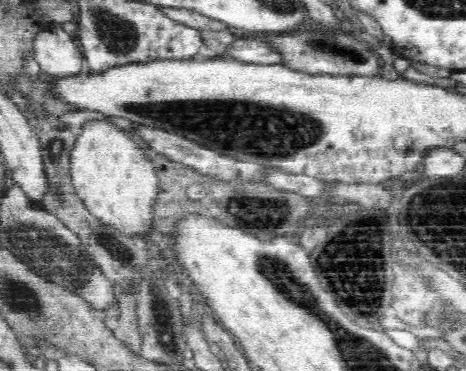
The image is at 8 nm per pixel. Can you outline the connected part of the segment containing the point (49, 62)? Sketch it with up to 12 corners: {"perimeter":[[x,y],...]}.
{"perimeter":[[60,25],[34,41],[40,71],[82,73],[84,56]]}

